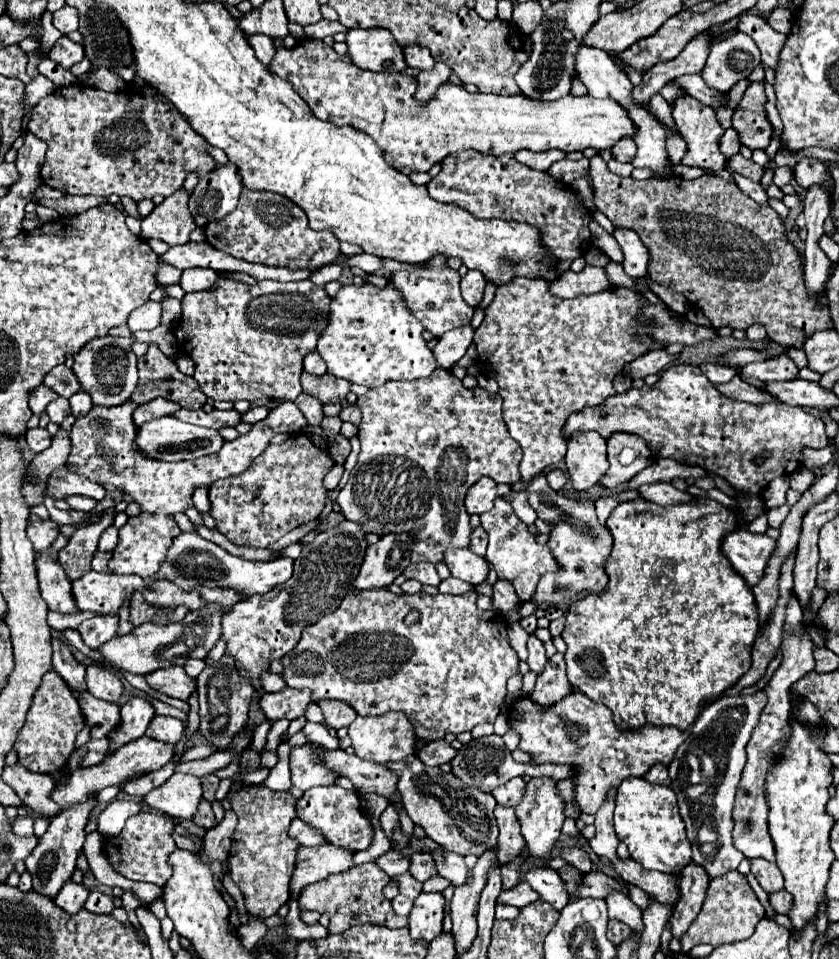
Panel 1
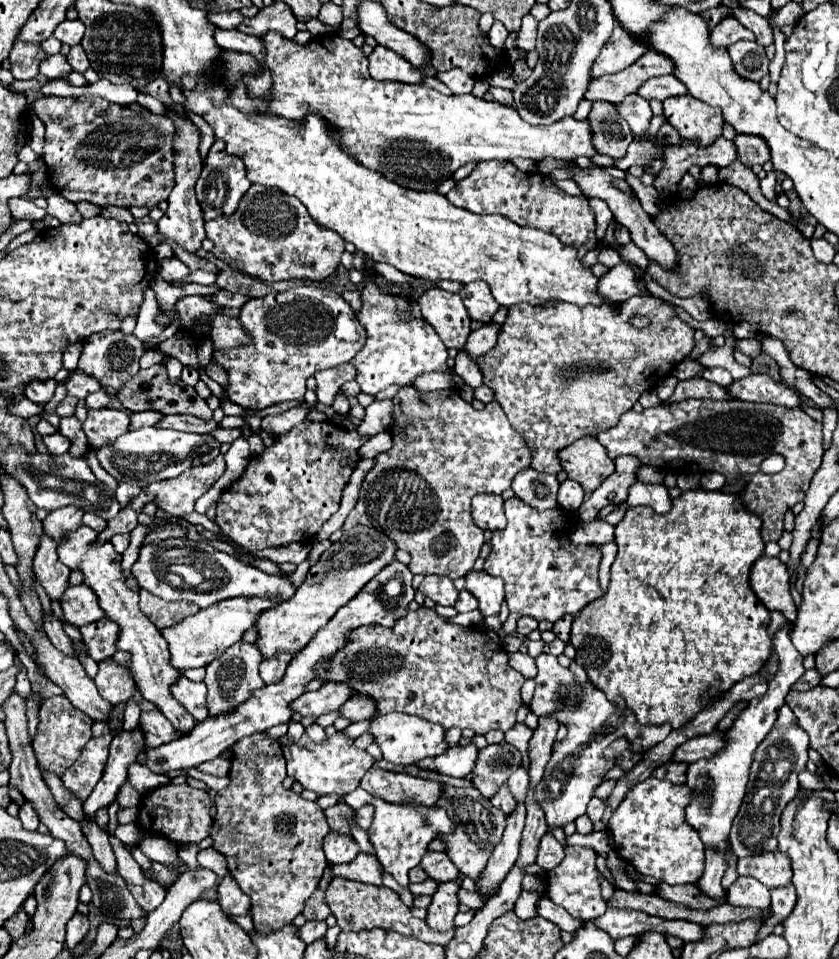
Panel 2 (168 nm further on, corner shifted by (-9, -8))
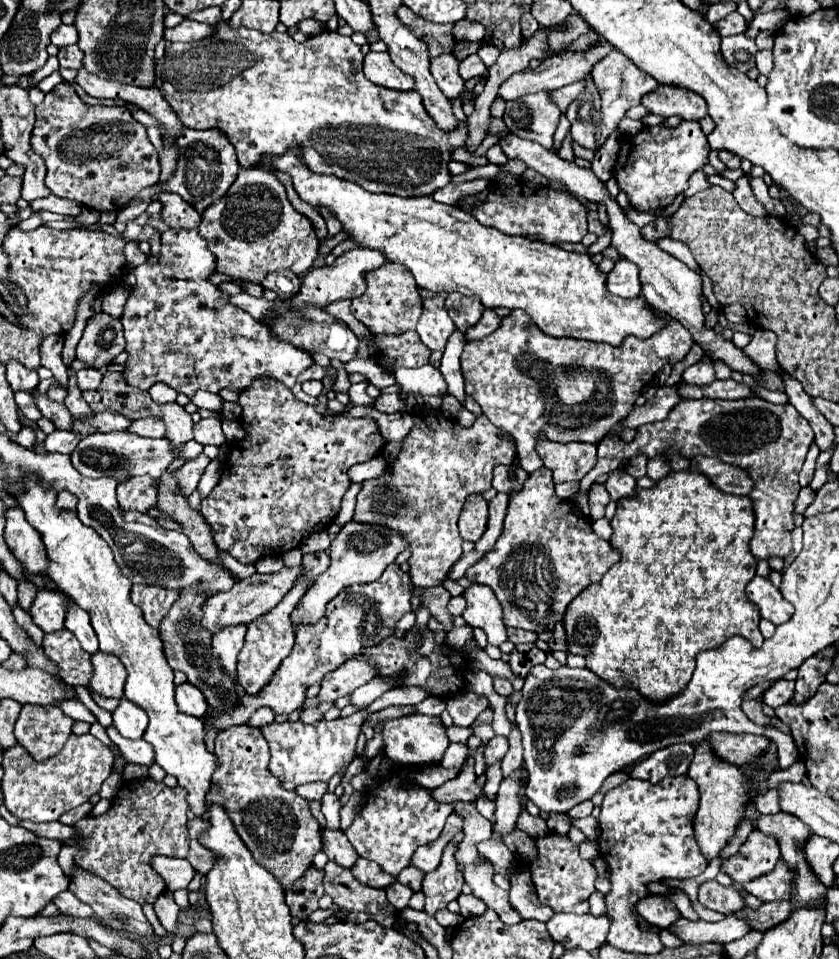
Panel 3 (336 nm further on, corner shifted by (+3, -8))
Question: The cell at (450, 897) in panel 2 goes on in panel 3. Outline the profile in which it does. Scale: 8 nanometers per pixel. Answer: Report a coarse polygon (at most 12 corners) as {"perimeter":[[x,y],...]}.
{"perimeter":[[454,844],[424,876],[424,912],[436,916],[462,894],[464,878]]}

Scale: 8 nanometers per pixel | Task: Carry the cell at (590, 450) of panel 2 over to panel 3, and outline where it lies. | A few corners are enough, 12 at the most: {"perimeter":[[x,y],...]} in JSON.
{"perimeter":[[550,442],[538,454],[554,482],[580,482],[596,464],[596,446]]}

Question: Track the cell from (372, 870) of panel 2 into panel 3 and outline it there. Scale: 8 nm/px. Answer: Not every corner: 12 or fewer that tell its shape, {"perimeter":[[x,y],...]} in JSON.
{"perimeter":[[358,858],[350,870],[358,882],[386,888],[396,882],[378,864]]}

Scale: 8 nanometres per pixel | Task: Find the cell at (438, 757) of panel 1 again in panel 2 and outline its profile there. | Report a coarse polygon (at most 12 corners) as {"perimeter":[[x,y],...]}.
{"perimeter":[[470,742],[418,768],[464,778],[474,770],[478,748]]}

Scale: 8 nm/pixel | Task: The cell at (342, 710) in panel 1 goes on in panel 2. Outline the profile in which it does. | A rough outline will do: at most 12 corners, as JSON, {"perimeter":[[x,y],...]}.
{"perimeter":[[354,694],[342,708],[344,718],[360,722],[376,708],[370,696]]}

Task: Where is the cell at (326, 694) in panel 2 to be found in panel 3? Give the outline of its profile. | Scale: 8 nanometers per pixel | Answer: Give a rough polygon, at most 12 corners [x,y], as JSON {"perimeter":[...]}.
{"perimeter":[[348,660],[322,680],[320,704],[374,678],[366,660]]}

